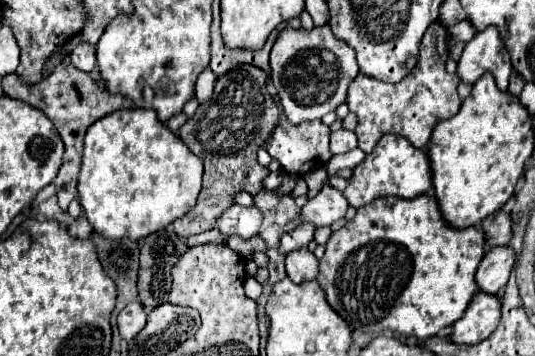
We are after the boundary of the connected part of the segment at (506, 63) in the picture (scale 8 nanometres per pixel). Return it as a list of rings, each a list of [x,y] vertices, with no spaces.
[[[489,26],[473,36],[465,44],[465,50],[459,58],[457,74],[463,82],[475,84],[485,72],[495,76],[495,82],[501,90],[507,90],[509,74],[511,74],[511,56],[505,48],[497,26]]]

